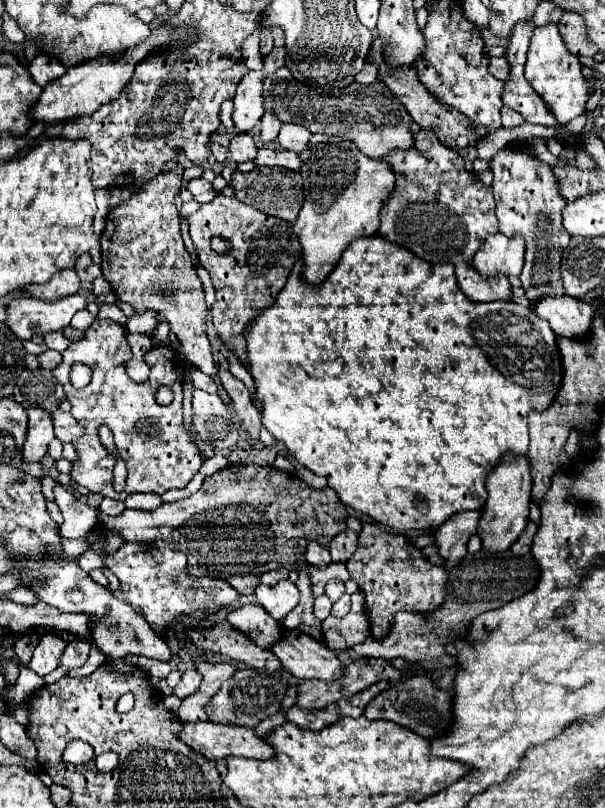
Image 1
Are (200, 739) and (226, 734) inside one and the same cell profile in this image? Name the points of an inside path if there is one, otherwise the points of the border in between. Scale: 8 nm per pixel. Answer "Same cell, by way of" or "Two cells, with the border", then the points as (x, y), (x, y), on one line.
Same cell, by way of (215, 737)

